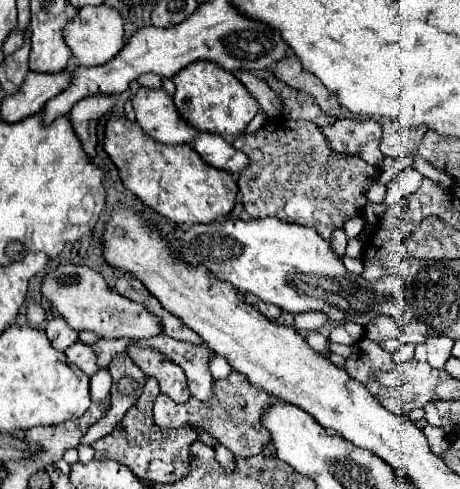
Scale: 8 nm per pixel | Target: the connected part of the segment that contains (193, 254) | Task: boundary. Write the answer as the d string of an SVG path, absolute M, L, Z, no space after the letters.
M265 217L265 219L251 219L251 221L241 221L241 219L221 219L221 221L213 221L209 225L193 225L191 229L185 229L185 233L181 233L181 241L183 241L183 247L179 249L181 253L181 259L185 259L187 263L193 263L193 265L205 265L213 277L221 279L221 281L229 281L239 293L253 293L257 295L259 299L267 301L267 303L273 303L285 311L291 311L291 313L305 313L305 311L321 311L327 315L327 319L331 321L351 321L351 323L357 323L357 325L367 325L373 317L377 315L389 315L389 317L401 317L403 315L403 307L405 307L405 281L395 277L395 275L389 275L389 277L383 277L383 279L377 279L377 281L367 281L363 279L361 275L351 275L343 261L339 259L339 255L331 249L331 243L321 239L321 235L317 235L317 231L313 227L305 227L305 225L295 225L295 223L285 223L281 219L273 219L273 217Z

